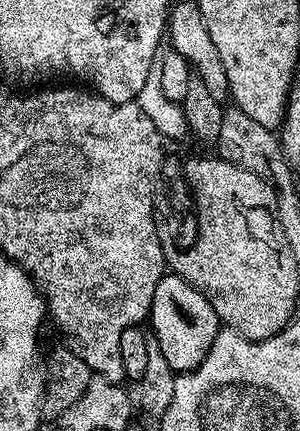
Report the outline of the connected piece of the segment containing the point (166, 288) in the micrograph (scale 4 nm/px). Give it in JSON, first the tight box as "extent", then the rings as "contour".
{"extent":[149,273,221,373],"contour":[[[174,273],[164,274],[163,279],[157,281],[157,289],[153,289],[150,323],[149,331],[161,349],[161,357],[165,357],[165,361],[169,361],[169,369],[177,373],[197,369],[197,365],[205,361],[221,330],[213,305],[209,305],[203,294],[189,285],[189,281]]]}

